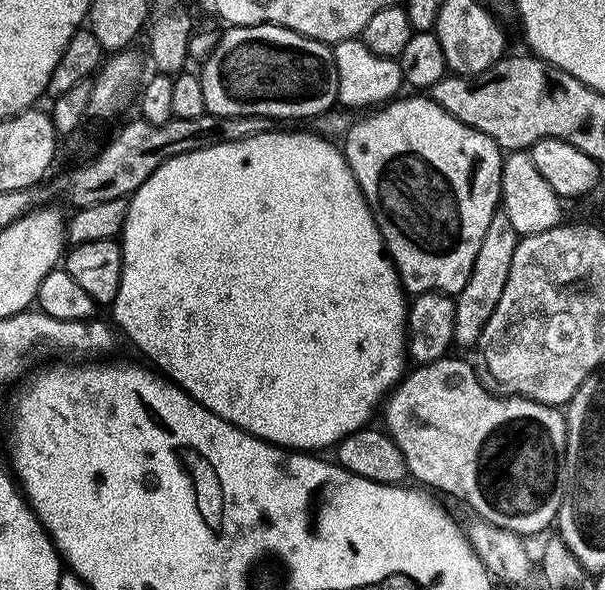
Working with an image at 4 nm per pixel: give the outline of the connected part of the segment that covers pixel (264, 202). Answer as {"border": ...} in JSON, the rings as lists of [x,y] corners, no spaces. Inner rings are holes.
{"border":[[[270,130],[263,134],[255,134],[251,138],[243,138],[235,142],[227,142],[222,139],[218,144],[210,142],[207,150],[191,150],[191,154],[179,154],[175,158],[167,158],[139,190],[135,190],[132,196],[128,197],[127,218],[125,228],[119,237],[121,253],[123,254],[123,274],[121,275],[121,285],[119,294],[113,300],[111,311],[112,323],[150,360],[148,363],[154,369],[160,370],[172,383],[176,384],[191,398],[195,398],[207,410],[211,410],[219,418],[231,422],[237,428],[242,428],[244,432],[249,432],[252,436],[258,436],[260,440],[265,440],[268,444],[275,444],[279,448],[287,448],[299,452],[316,453],[317,448],[332,449],[340,440],[347,438],[347,434],[358,432],[359,429],[366,427],[373,416],[373,411],[382,407],[383,401],[396,384],[400,383],[401,377],[407,371],[407,293],[401,287],[401,280],[397,277],[397,267],[389,259],[389,254],[385,250],[385,243],[381,240],[379,226],[371,214],[369,204],[365,201],[363,190],[351,170],[351,166],[345,161],[344,151],[334,141],[324,140],[312,130],[306,132],[276,132]]]}

